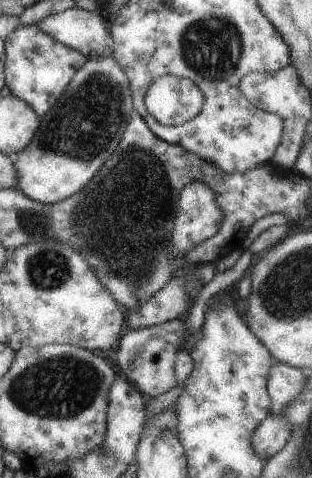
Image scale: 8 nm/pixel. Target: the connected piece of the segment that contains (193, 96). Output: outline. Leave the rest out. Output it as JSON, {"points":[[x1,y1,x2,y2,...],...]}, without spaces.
{"points":[[171,75,154,81,144,99,154,119,171,126,179,126,195,118,204,103,204,96,194,81]]}

